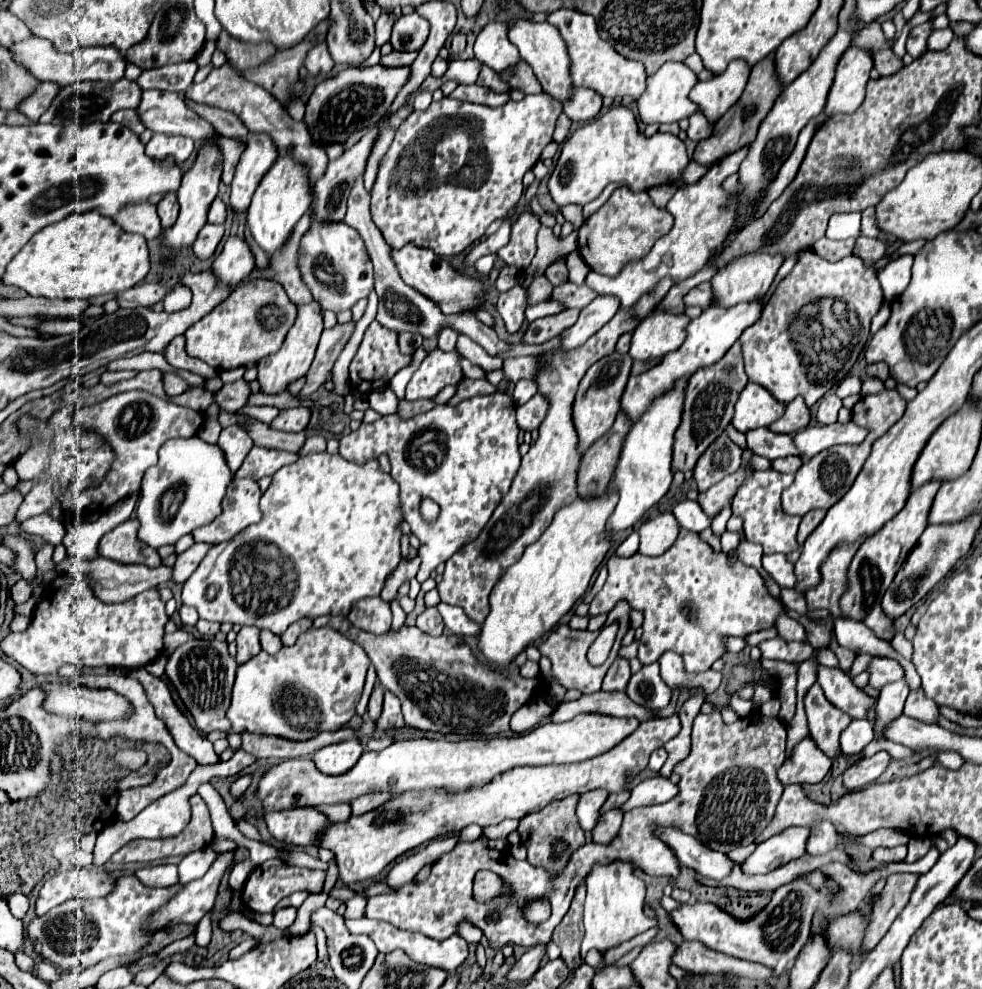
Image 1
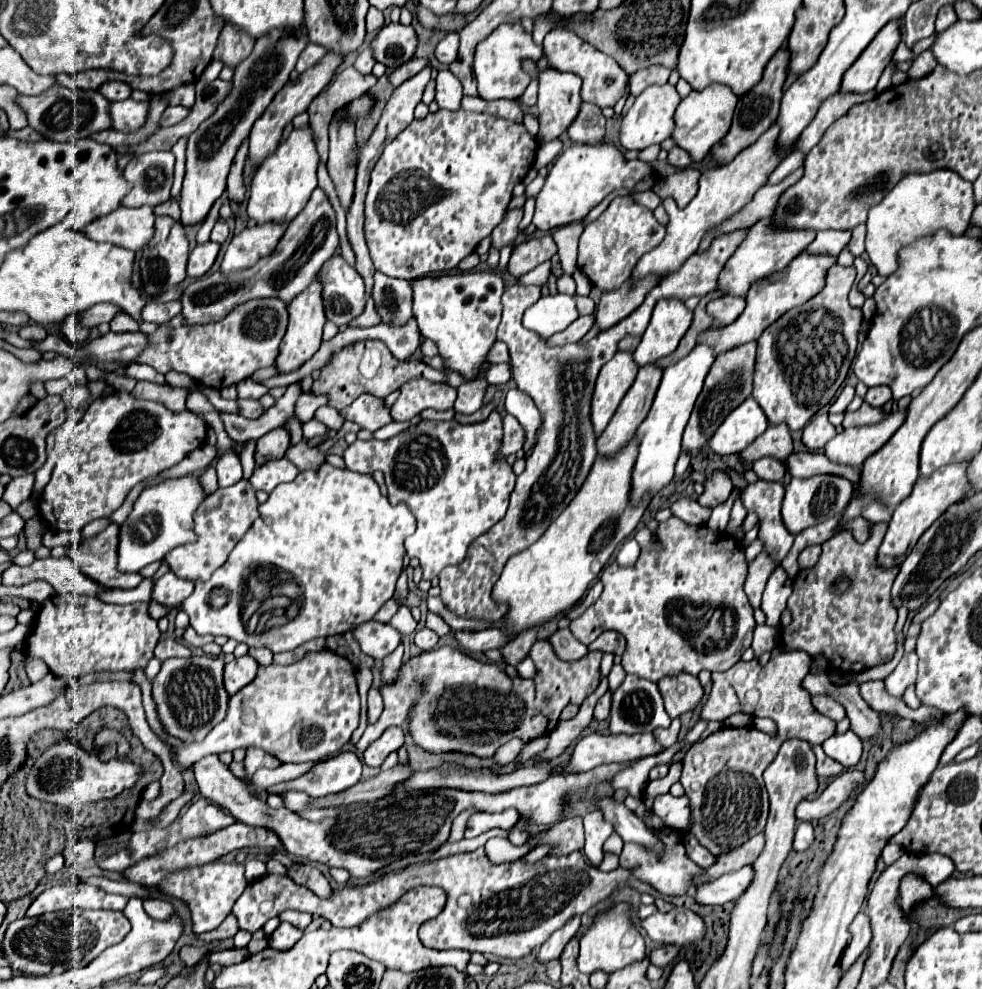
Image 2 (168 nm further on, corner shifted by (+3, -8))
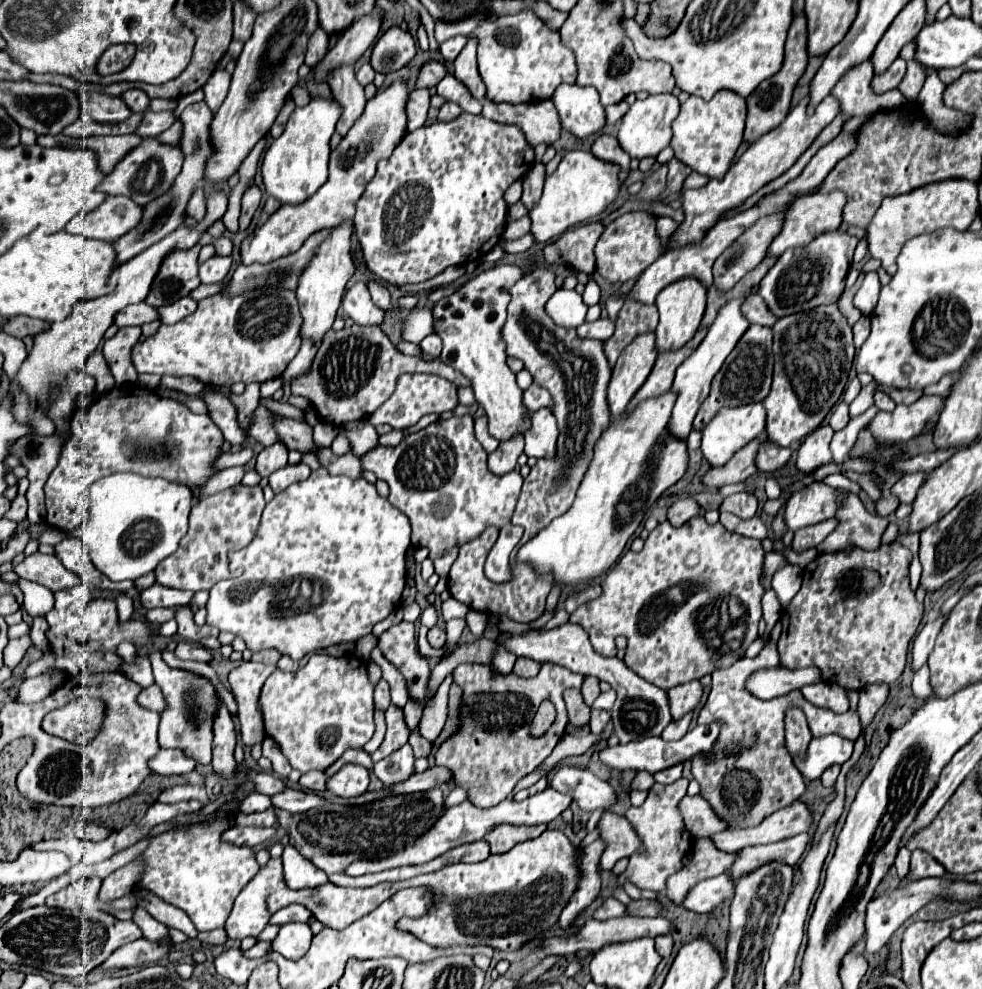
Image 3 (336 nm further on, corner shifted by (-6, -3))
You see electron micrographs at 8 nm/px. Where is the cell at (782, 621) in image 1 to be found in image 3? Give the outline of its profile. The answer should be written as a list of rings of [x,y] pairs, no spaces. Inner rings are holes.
[[[769,589],[769,591],[763,595],[761,605],[763,605],[763,619],[765,619],[767,632],[762,634],[760,637],[765,639],[769,637],[769,631],[771,631],[777,623],[777,619],[781,617],[781,603],[779,603],[779,599],[777,599],[775,591],[773,591],[773,589]]]

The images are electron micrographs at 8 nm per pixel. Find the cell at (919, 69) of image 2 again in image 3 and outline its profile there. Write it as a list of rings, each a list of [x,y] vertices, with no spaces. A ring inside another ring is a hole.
[[[907,61],[907,73],[903,77],[903,81],[897,85],[897,89],[909,99],[915,101],[917,93],[921,91],[921,85],[925,83],[925,69],[917,63],[917,61]]]

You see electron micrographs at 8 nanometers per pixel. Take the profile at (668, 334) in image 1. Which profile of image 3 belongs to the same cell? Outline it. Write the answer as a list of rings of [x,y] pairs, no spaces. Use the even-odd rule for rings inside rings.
[[[683,277],[681,281],[675,281],[673,285],[667,285],[657,295],[655,305],[659,309],[659,325],[657,325],[657,331],[655,331],[659,353],[669,351],[669,349],[679,349],[693,337],[693,333],[697,331],[697,327],[703,319],[705,305],[707,305],[707,289],[695,277]]]

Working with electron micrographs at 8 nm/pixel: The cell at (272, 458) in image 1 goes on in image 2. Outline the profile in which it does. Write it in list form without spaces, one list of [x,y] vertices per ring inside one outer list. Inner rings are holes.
[[[286,458],[280,460],[268,460],[268,464],[256,466],[256,470],[250,476],[250,484],[256,490],[266,490],[270,492],[272,488],[276,488],[280,482],[290,482],[298,476],[298,468],[292,466],[292,462],[288,462]]]

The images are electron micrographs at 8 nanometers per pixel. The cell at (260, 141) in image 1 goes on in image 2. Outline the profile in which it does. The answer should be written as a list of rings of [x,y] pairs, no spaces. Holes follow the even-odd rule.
[[[330,52],[330,54],[324,56],[324,62],[318,62],[312,70],[306,70],[304,74],[300,74],[294,82],[290,80],[290,82],[284,84],[284,88],[274,96],[274,100],[270,102],[270,106],[264,110],[264,114],[262,114],[262,116],[254,122],[254,126],[252,126],[252,132],[250,132],[250,136],[248,136],[248,140],[250,140],[248,160],[250,160],[252,164],[260,166],[260,162],[262,162],[264,158],[268,158],[270,154],[274,154],[274,152],[278,150],[278,144],[280,144],[280,140],[282,140],[284,126],[286,126],[288,122],[292,122],[294,116],[306,112],[306,108],[310,106],[310,102],[312,102],[312,100],[326,88],[326,84],[332,80],[332,76],[334,76],[336,68],[340,66],[340,62],[342,62],[342,58]]]

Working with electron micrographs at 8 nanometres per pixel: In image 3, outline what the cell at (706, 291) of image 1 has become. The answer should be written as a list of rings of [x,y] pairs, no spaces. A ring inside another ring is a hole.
[[[749,295],[747,301],[743,303],[743,313],[751,323],[763,325],[763,327],[773,327],[777,323],[777,317],[769,311],[765,301],[759,295]]]

